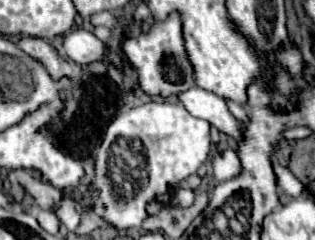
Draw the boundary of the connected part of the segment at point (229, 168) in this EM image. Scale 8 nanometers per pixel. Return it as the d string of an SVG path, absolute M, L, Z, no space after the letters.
M226 150L224 154L216 156L210 164L212 174L218 182L226 182L230 178L236 178L242 172L242 162L236 150Z

